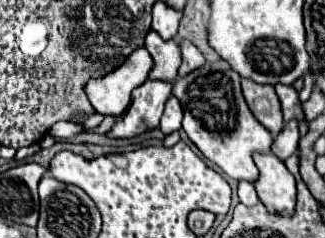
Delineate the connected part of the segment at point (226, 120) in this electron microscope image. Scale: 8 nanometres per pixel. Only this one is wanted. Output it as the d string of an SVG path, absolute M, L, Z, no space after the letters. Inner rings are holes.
M226 61L204 63L202 67L190 71L190 75L178 77L174 81L172 95L180 101L184 111L182 129L200 153L216 163L228 177L238 181L254 181L258 177L258 169L252 161L252 153L268 153L272 133L266 131L266 127L262 127L250 113L242 97L240 75Z

